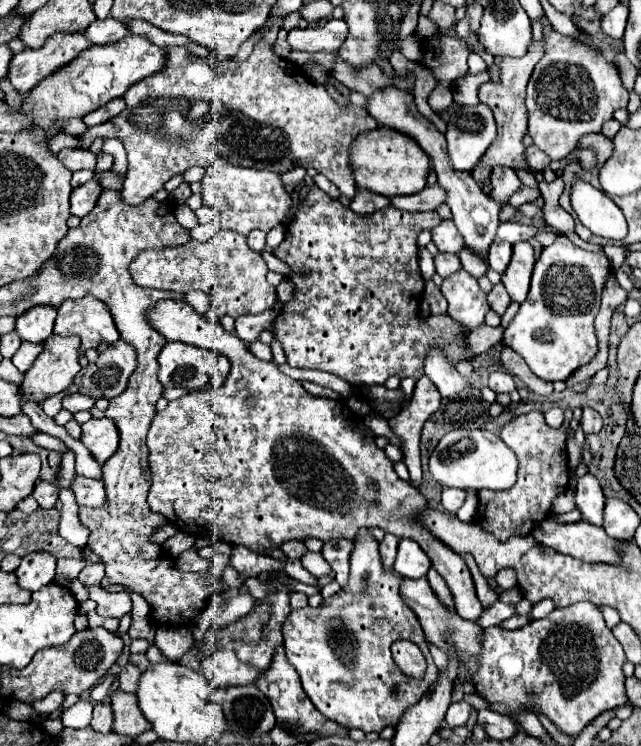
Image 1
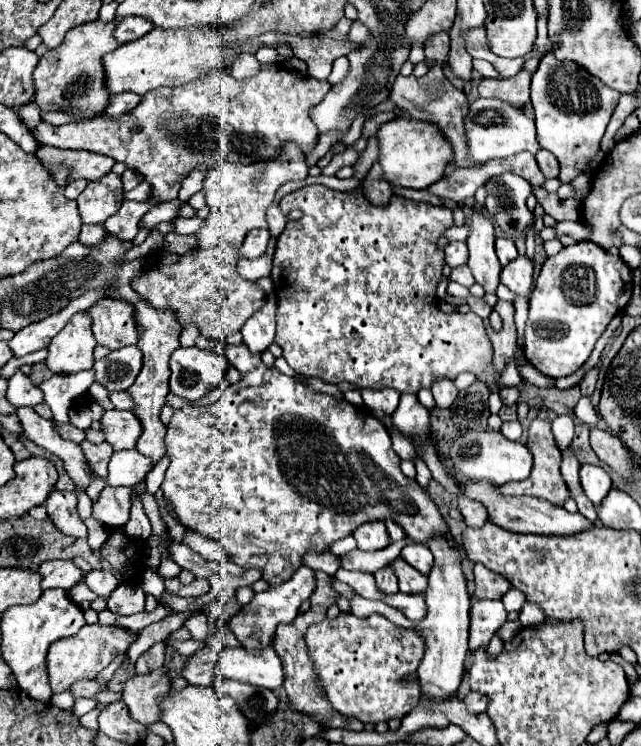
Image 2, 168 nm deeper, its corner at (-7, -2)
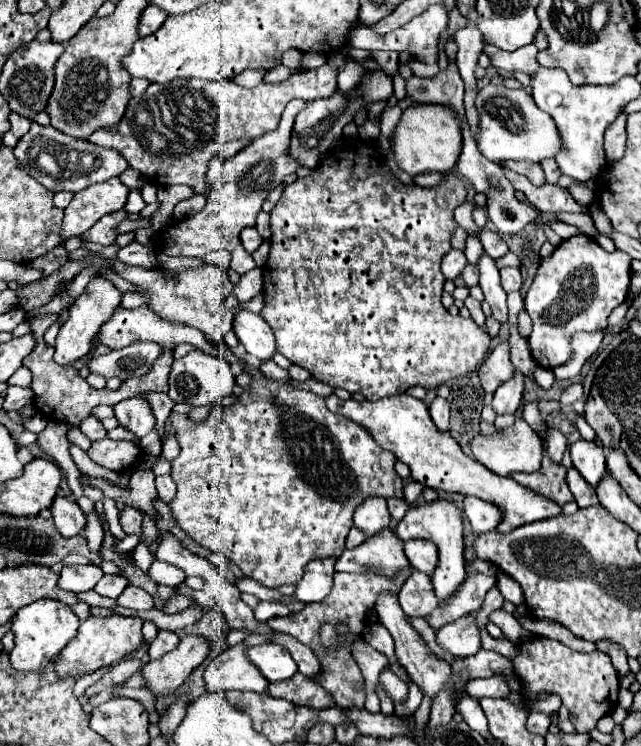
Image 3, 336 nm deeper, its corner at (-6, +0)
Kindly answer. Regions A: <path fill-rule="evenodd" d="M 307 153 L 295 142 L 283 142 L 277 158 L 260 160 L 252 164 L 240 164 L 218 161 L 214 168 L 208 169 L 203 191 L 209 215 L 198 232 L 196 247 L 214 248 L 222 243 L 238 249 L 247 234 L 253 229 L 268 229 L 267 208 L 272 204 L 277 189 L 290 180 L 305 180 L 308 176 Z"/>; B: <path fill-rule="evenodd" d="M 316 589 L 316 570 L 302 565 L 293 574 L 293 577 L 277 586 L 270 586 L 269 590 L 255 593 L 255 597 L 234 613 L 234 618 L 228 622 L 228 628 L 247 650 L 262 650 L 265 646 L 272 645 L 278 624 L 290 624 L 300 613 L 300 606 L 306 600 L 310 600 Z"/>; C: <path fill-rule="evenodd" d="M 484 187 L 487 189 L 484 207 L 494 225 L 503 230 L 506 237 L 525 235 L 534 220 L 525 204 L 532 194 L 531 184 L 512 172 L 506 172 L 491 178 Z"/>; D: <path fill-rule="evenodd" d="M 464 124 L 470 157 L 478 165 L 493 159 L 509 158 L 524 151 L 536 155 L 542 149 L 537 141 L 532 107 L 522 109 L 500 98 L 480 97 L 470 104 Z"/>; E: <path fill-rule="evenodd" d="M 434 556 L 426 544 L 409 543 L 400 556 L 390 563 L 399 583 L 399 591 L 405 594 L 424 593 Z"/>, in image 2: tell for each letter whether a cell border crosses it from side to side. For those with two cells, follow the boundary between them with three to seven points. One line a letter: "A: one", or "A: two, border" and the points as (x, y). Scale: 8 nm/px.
A: one
B: one
C: one
D: one
E: two, border (400, 557), (420, 573), (427, 575)

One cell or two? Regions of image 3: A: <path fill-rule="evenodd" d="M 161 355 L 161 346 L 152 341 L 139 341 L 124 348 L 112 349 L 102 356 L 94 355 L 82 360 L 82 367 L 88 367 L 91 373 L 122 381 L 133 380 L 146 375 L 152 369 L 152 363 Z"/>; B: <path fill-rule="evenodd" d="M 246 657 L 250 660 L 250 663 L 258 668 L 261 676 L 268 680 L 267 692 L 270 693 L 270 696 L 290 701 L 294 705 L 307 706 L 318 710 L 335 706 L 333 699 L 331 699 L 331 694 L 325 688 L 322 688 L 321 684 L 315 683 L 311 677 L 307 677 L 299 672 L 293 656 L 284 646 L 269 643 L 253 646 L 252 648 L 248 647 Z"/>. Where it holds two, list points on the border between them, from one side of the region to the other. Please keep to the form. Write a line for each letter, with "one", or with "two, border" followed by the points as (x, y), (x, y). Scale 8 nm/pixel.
A: one
B: two, border (298, 672), (287, 679), (269, 683)

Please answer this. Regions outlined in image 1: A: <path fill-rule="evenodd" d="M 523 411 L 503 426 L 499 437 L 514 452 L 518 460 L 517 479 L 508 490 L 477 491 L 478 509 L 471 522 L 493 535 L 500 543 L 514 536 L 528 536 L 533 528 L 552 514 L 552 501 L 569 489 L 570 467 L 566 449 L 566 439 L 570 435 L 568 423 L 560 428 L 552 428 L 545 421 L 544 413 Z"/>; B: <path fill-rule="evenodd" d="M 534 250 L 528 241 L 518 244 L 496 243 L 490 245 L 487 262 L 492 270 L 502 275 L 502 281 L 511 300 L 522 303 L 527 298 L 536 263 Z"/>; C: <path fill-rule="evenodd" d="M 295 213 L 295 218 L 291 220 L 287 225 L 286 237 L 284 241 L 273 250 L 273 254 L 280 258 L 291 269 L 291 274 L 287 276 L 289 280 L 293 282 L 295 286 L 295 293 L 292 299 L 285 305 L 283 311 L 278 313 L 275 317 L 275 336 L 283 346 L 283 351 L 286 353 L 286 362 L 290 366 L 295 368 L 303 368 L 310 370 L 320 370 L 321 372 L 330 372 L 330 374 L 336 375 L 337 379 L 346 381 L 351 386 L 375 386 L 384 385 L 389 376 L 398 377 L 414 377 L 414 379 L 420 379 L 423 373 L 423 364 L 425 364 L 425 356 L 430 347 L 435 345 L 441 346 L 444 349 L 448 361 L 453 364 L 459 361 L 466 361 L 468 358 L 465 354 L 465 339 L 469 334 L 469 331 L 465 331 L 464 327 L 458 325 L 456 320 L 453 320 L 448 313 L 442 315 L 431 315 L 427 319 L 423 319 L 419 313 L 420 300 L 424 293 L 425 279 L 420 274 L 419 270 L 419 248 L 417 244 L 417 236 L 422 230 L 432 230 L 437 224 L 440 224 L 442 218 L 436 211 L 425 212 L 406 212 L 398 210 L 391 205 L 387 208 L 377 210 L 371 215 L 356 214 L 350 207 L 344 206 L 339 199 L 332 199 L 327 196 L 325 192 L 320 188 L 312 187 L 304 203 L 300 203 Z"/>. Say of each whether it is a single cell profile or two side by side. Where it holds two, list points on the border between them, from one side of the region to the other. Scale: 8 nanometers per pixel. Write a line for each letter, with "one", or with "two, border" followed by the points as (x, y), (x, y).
A: one
B: two, border (513, 245), (511, 257), (502, 275)
C: one

